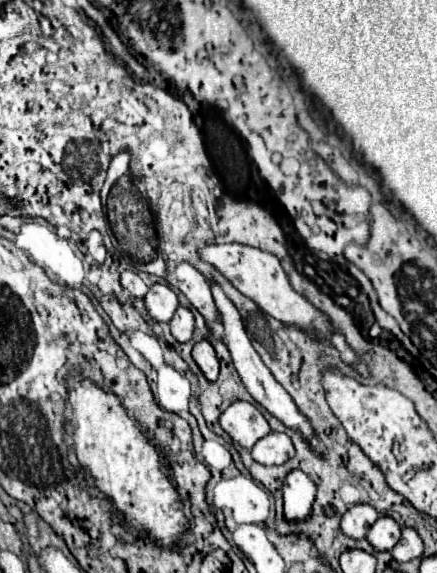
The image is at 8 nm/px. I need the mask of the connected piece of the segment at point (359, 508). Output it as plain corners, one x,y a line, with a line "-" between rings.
356,504
342,516
340,528
348,538
362,540
370,530
370,526
376,522
376,518
378,518
378,512
374,512
370,504

